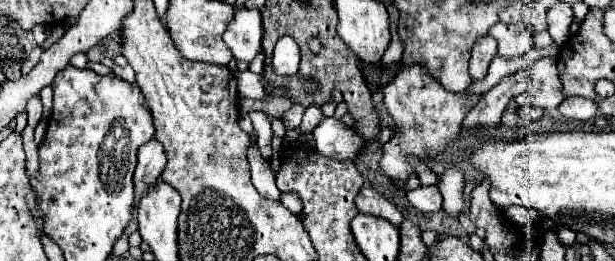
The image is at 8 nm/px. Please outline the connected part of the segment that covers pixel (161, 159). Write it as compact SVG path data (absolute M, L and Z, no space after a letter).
M151 138L147 144L143 144L137 152L137 168L135 168L135 196L141 196L141 188L145 188L145 184L153 184L153 180L157 180L167 164L163 146L159 144L159 140Z

